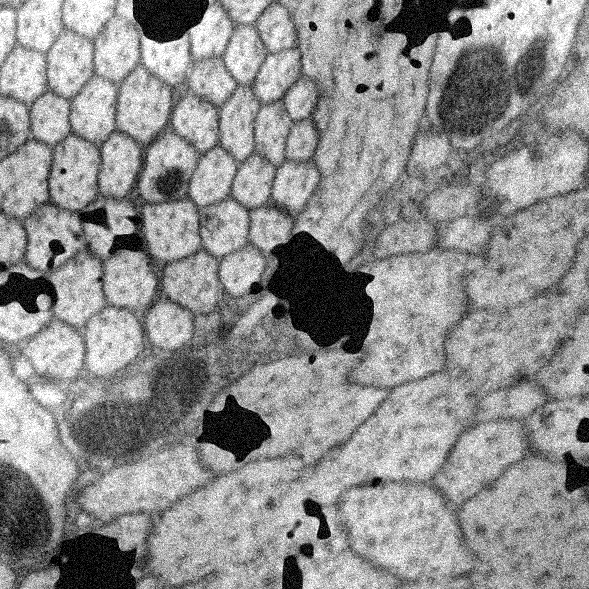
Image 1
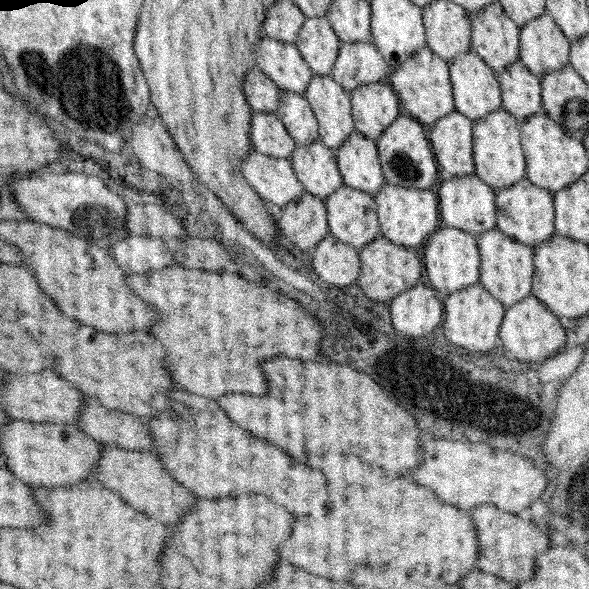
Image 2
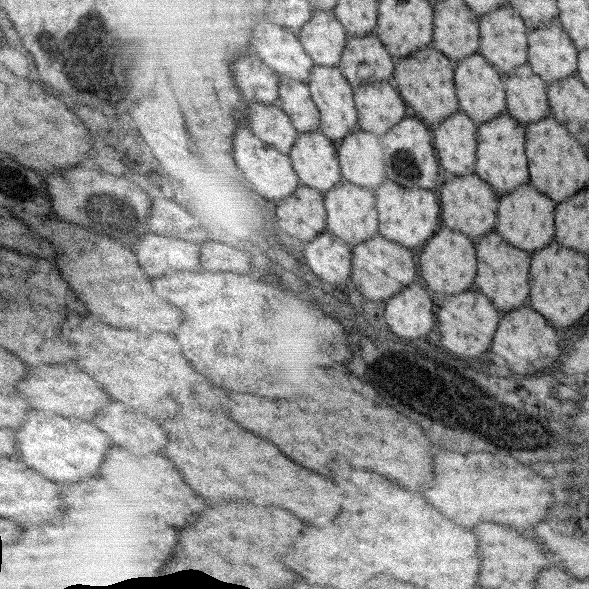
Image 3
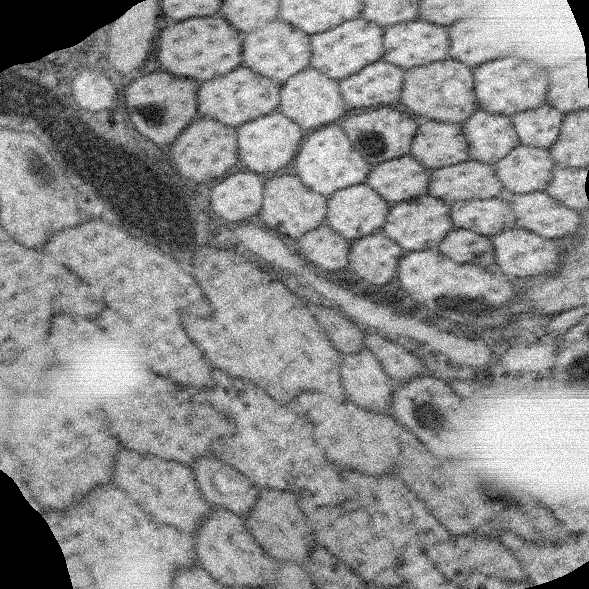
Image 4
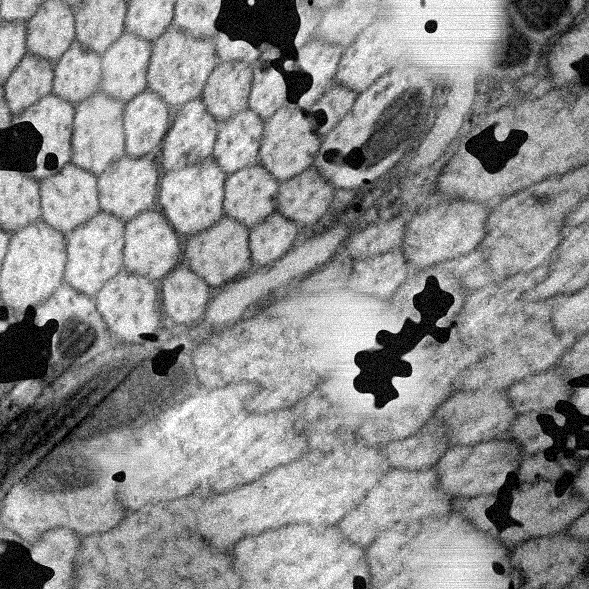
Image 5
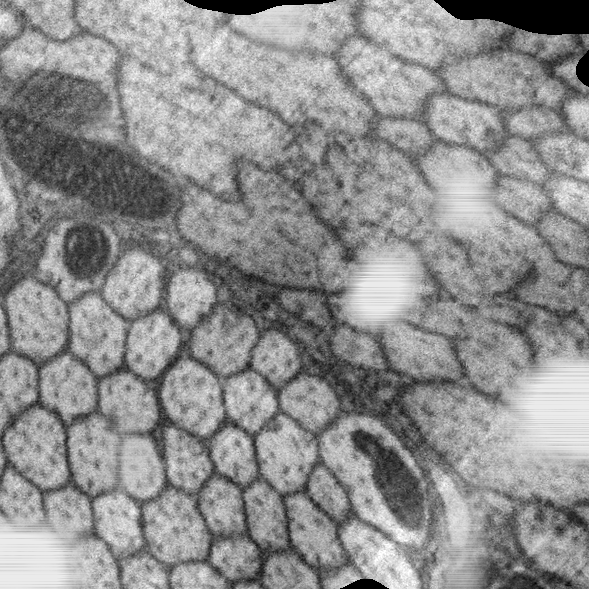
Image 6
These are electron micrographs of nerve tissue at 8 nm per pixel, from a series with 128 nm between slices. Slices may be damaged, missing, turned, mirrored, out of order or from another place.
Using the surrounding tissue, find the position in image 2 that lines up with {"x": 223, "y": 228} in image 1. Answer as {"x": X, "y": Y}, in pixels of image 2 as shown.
{"x": 360, "y": 223}

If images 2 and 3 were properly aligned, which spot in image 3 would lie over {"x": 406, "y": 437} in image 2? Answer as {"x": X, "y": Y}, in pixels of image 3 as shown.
{"x": 396, "y": 444}

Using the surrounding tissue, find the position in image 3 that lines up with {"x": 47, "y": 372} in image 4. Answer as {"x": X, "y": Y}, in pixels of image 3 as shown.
{"x": 328, "y": 551}

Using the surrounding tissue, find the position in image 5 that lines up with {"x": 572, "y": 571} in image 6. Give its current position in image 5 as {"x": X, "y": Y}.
{"x": 588, "y": 36}

